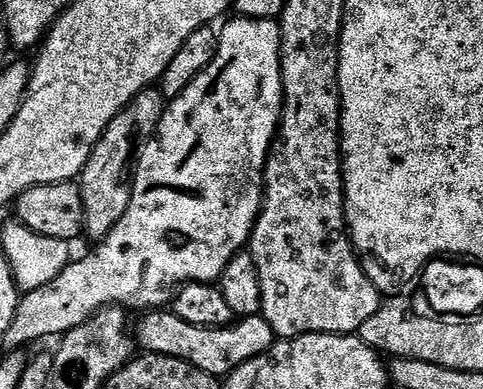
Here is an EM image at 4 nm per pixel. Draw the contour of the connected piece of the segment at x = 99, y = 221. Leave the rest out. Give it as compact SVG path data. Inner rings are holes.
M160 91L142 92L109 123L107 130L91 150L91 158L87 158L87 166L79 177L79 187L85 207L85 232L93 242L104 240L127 214L133 193L131 173L134 171L135 161L141 149L147 147L157 135L157 124L166 107Z

